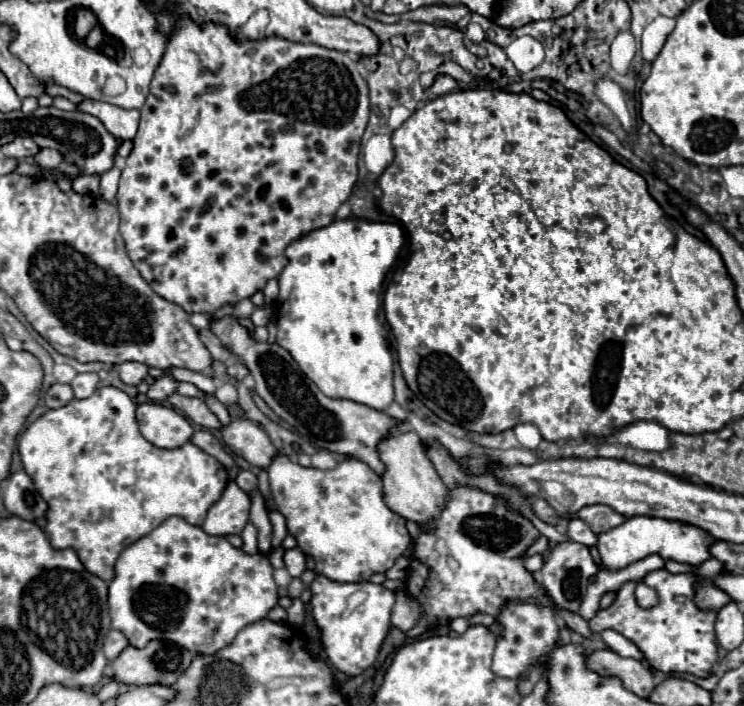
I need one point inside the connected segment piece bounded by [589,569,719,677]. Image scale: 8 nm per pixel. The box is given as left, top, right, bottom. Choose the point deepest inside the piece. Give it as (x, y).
(676, 636)

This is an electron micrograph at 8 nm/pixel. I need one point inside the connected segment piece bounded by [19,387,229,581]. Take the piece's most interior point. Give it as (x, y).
(106, 486)

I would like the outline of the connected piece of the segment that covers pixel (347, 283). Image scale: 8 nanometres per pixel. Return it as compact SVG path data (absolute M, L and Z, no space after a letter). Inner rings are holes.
M349 217L311 231L307 237L291 243L285 251L289 265L279 275L277 299L277 343L291 353L299 369L331 399L349 399L365 403L371 409L385 411L393 403L393 357L389 351L387 329L379 323L379 293L389 267L403 245L403 231L397 223L371 223ZM307 257L305 263L301 259Z

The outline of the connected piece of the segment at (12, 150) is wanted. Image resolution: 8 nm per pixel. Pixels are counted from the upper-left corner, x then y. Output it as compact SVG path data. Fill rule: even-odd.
M15 139L15 143L9 143L7 147L3 147L3 155L13 157L17 161L35 157L37 153L39 153L39 147L35 145L33 139Z

